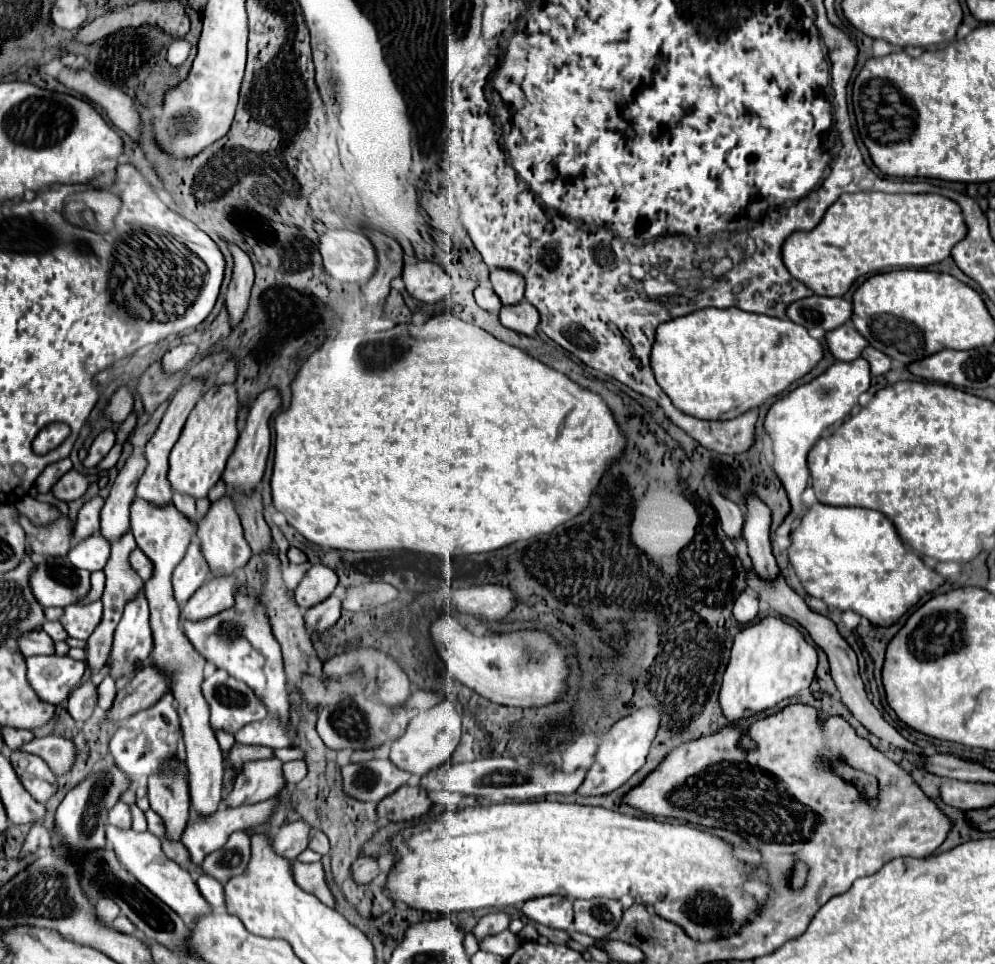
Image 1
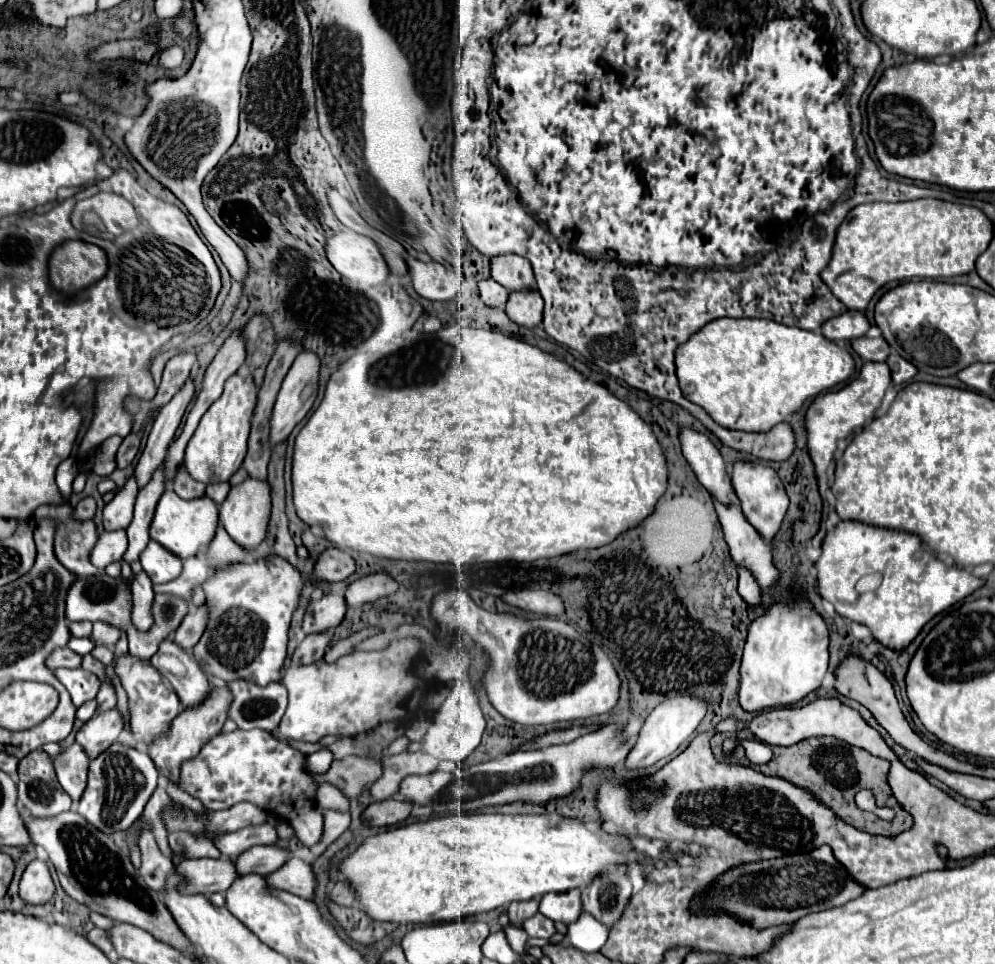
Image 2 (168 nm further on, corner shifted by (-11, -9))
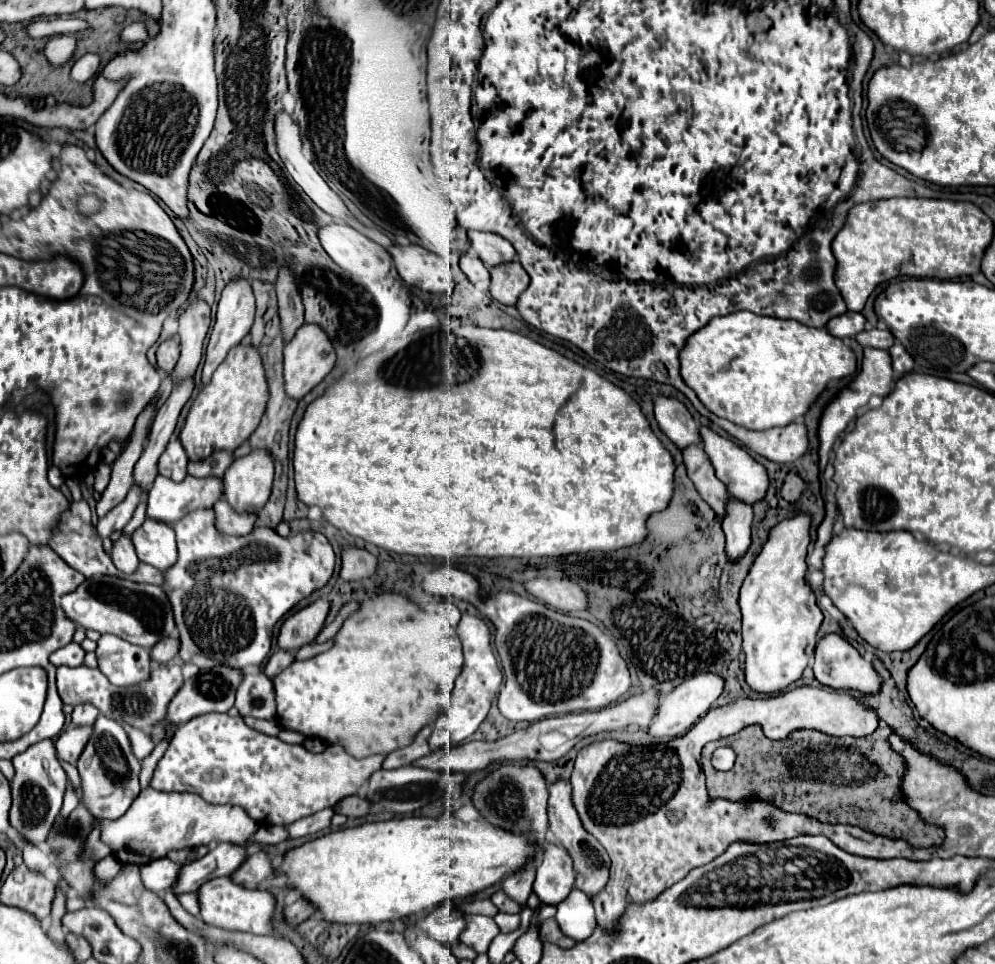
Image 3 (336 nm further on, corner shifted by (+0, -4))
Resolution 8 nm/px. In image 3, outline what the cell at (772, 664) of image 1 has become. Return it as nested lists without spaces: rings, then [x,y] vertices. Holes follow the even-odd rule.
[[[799,513],[769,531],[761,553],[753,561],[741,587],[743,613],[743,653],[745,677],[753,691],[777,693],[797,681],[815,649],[823,613],[815,603],[815,593],[805,581],[807,547],[811,541],[811,515]]]

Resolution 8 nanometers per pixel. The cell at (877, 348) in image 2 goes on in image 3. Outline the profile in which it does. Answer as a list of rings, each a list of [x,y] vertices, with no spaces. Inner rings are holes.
[[[877,327],[859,333],[855,339],[863,347],[877,347],[877,349],[889,349],[895,343],[895,337],[889,329],[877,329]]]

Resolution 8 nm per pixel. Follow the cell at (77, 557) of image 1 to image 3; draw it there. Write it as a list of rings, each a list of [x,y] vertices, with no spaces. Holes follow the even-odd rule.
[[[133,485],[131,491],[127,493],[127,497],[103,519],[99,519],[97,523],[97,531],[99,535],[105,539],[109,537],[113,531],[121,531],[133,517],[133,511],[137,509],[137,505],[141,503],[141,499],[145,497],[145,489],[139,485]]]

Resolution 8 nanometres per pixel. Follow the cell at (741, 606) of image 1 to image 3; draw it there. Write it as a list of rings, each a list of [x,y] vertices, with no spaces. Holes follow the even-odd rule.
[[[729,495],[727,505],[725,505],[723,531],[727,537],[727,555],[731,559],[739,559],[749,549],[751,521],[753,521],[751,505]]]

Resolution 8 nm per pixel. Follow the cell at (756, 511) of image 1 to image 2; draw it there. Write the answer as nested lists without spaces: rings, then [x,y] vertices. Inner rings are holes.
[[[736,462],[734,464],[734,472],[732,472],[732,484],[736,490],[736,496],[740,500],[742,512],[746,516],[746,520],[758,530],[758,534],[772,544],[774,536],[778,534],[784,514],[788,510],[788,496],[784,492],[784,486],[778,478],[778,474],[762,464],[750,464],[750,462]]]

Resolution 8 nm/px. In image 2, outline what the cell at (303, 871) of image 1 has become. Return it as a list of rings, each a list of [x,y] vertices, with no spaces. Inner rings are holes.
[[[292,858],[284,868],[280,868],[280,872],[268,874],[268,884],[272,884],[274,888],[284,888],[286,892],[292,892],[300,898],[314,900],[316,874],[304,860]]]

